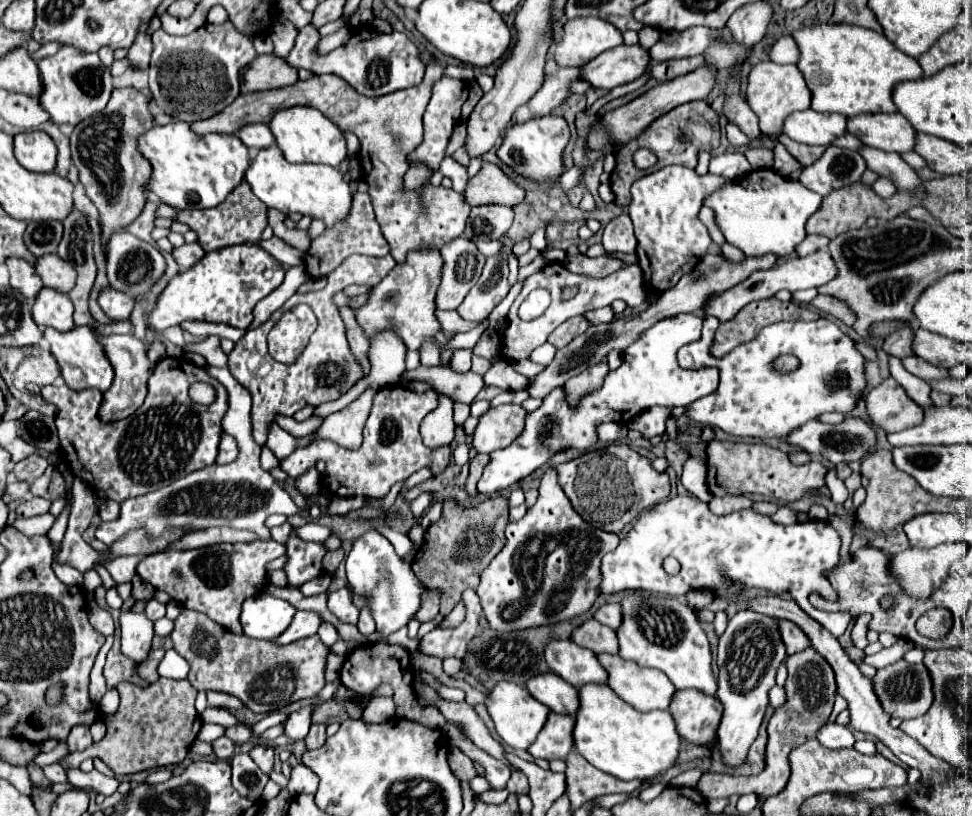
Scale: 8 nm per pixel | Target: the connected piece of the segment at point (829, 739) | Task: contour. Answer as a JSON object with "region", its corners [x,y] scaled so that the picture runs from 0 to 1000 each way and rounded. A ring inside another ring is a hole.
{"region":[[[852,886],[842,896],[842,908],[852,918],[877,918],[881,903],[872,891]]]}

